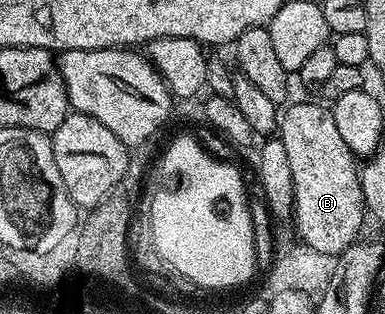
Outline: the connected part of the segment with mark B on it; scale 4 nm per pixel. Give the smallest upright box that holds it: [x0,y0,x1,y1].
[277,101,365,255]

